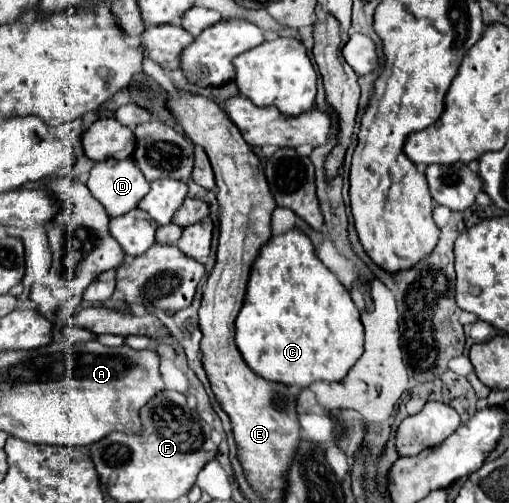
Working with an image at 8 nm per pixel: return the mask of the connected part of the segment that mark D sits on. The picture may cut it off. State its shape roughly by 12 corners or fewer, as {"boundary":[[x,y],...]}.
{"boundary":[[132,159],[96,163],[86,181],[110,217],[150,183]]}

